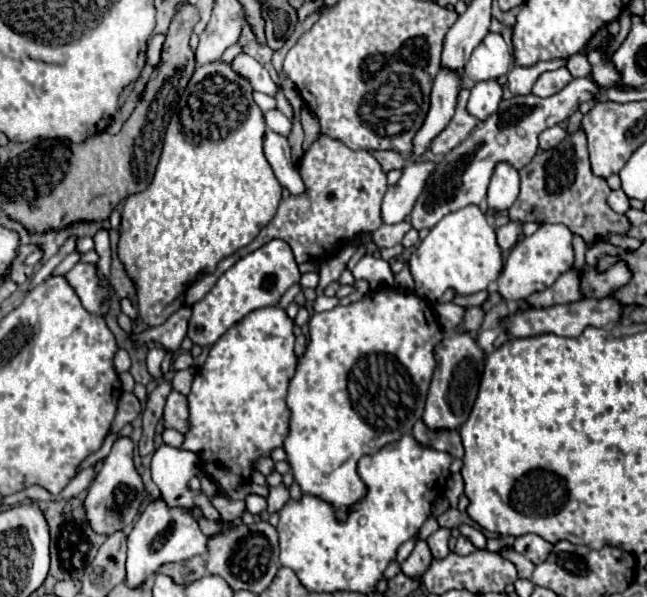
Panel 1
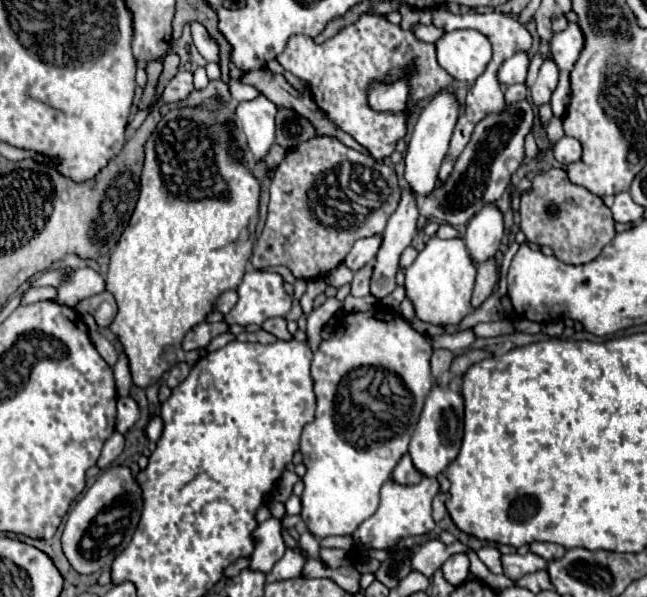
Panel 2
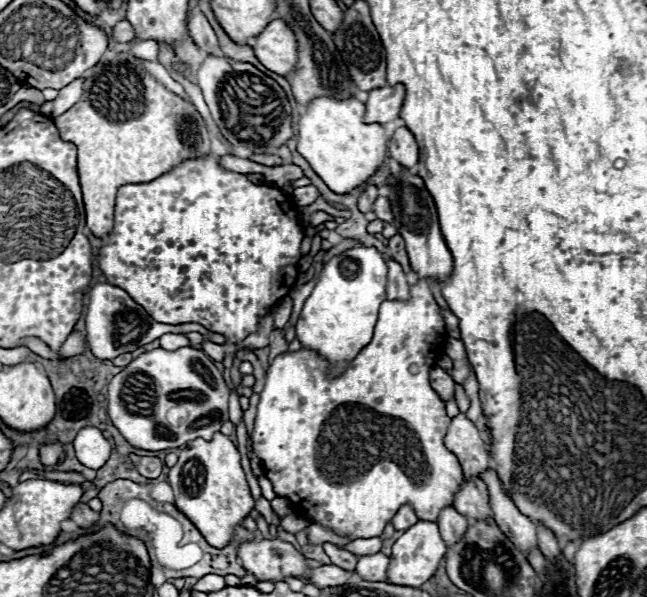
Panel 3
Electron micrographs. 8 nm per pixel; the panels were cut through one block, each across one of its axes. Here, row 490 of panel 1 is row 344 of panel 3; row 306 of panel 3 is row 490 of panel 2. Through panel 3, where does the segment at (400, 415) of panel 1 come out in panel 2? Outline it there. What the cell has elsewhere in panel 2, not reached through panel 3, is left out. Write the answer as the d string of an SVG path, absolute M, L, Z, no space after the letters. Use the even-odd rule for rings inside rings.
M378 304L368 312L342 314L340 324L328 340L322 340L312 360L312 378L316 380L314 392L318 398L316 418L310 422L300 438L302 462L306 474L302 478L302 520L316 538L332 534L352 534L366 518L370 518L380 502L380 488L390 478L392 468L408 452L412 428L422 412L424 398L434 386L430 370L432 346L426 334L416 332L398 312ZM366 366L382 368L394 376L348 376L352 370Z

